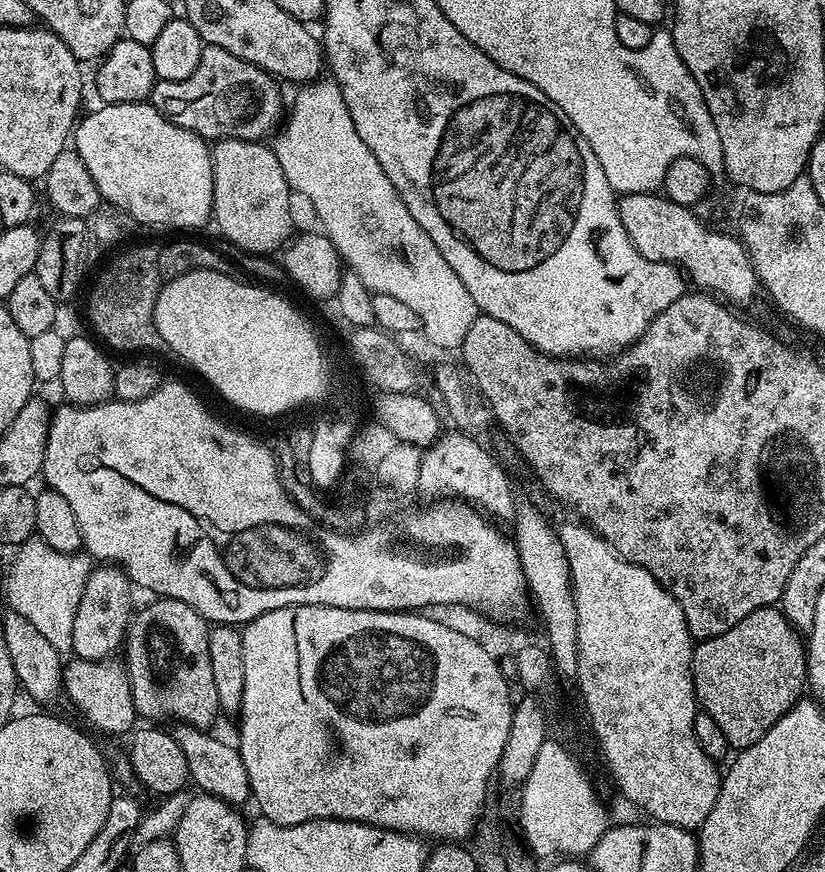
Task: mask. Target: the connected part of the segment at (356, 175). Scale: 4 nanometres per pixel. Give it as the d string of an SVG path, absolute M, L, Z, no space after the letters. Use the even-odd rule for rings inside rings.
M318 78L301 85L296 92L284 129L277 133L278 140L272 144L289 189L292 191L300 184L300 196L308 202L316 200L314 204L320 204L318 212L324 212L324 188L328 188L328 224L332 224L332 234L327 238L333 246L340 244L337 250L341 258L348 256L344 264L349 269L354 264L360 268L358 278L364 276L362 282L368 280L366 287L372 284L369 292L384 288L382 294L392 292L391 297L410 306L418 314L422 332L428 335L430 343L440 348L459 349L466 330L470 330L478 315L470 290L462 286L462 278L450 270L446 258L442 258L442 254L436 256L438 246L432 248L434 242L430 236L414 221L402 200L392 200L392 192L376 192L376 200L372 200L372 220L360 220L364 228L376 228L376 232L368 232L368 236L356 240L356 200L364 200L364 204L360 204L360 216L368 216L368 184L388 188L390 178L386 178L377 158L359 137L341 88L334 80ZM296 164L300 164L300 168L308 164L308 172L292 172ZM324 164L332 164L336 172L312 172L312 168L324 168Z

